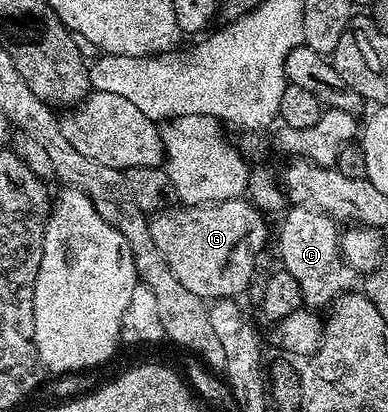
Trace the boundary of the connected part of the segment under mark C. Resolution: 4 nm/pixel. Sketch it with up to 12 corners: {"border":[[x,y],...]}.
{"border":[[287,209],[280,264],[307,309],[363,287],[340,256],[335,219]]}

